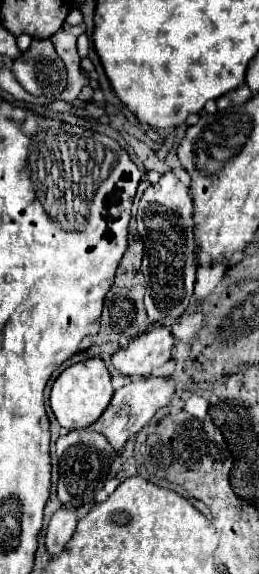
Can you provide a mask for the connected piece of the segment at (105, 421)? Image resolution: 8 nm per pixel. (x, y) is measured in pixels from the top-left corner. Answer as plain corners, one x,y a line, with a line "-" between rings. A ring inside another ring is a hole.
148,377
148,379
132,379
126,387
120,387
118,391
114,391
114,397
110,401
110,405
106,407
106,411
102,413
102,417
92,423
90,427
96,429
98,433
102,433
108,443
122,453
124,451
124,443
130,439
130,435
138,433
152,417
158,409
166,407
172,399
176,391
176,385
172,379
164,379
164,377

